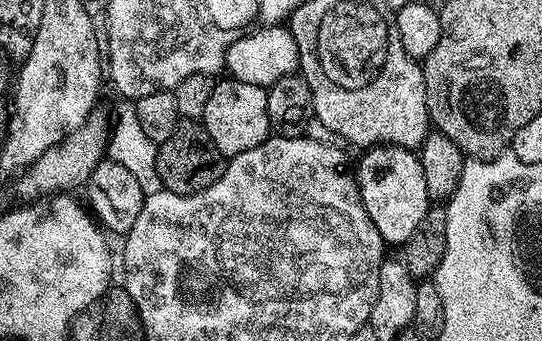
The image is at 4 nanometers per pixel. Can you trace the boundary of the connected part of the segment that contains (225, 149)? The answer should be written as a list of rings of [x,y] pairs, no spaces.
[[[220,78],[213,93],[209,93],[209,101],[205,105],[201,122],[209,137],[213,137],[213,145],[217,145],[223,155],[230,157],[245,153],[249,149],[257,149],[257,145],[264,143],[272,134],[267,88],[249,85],[249,81]]]

